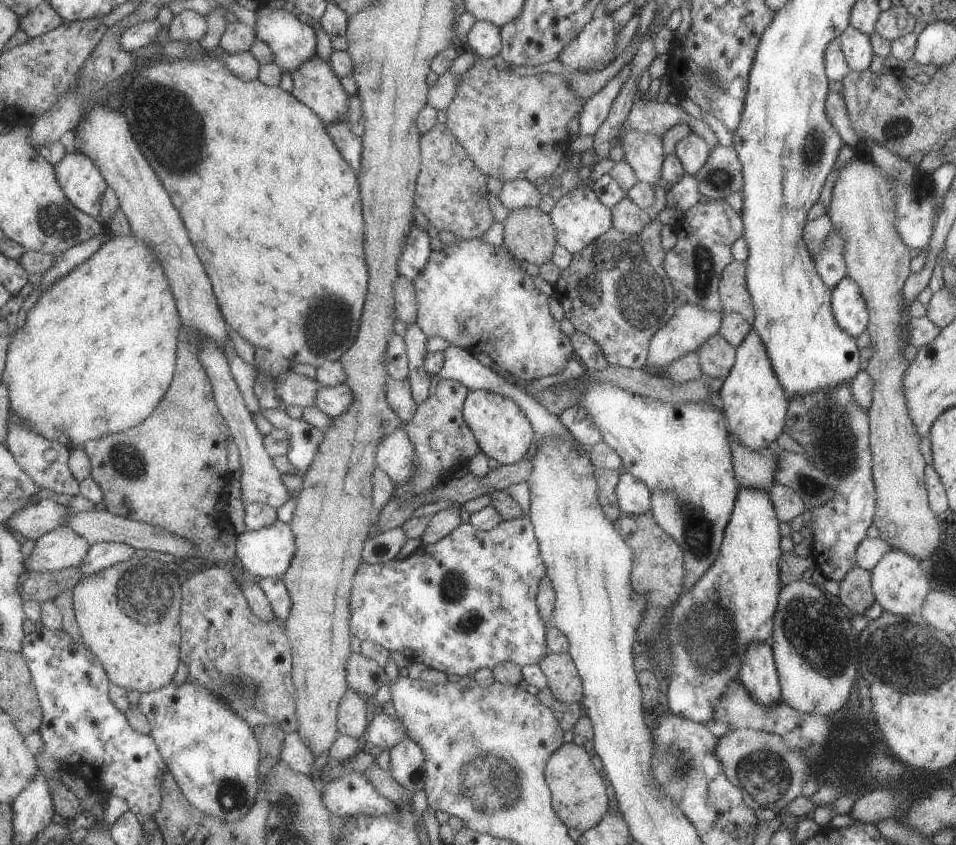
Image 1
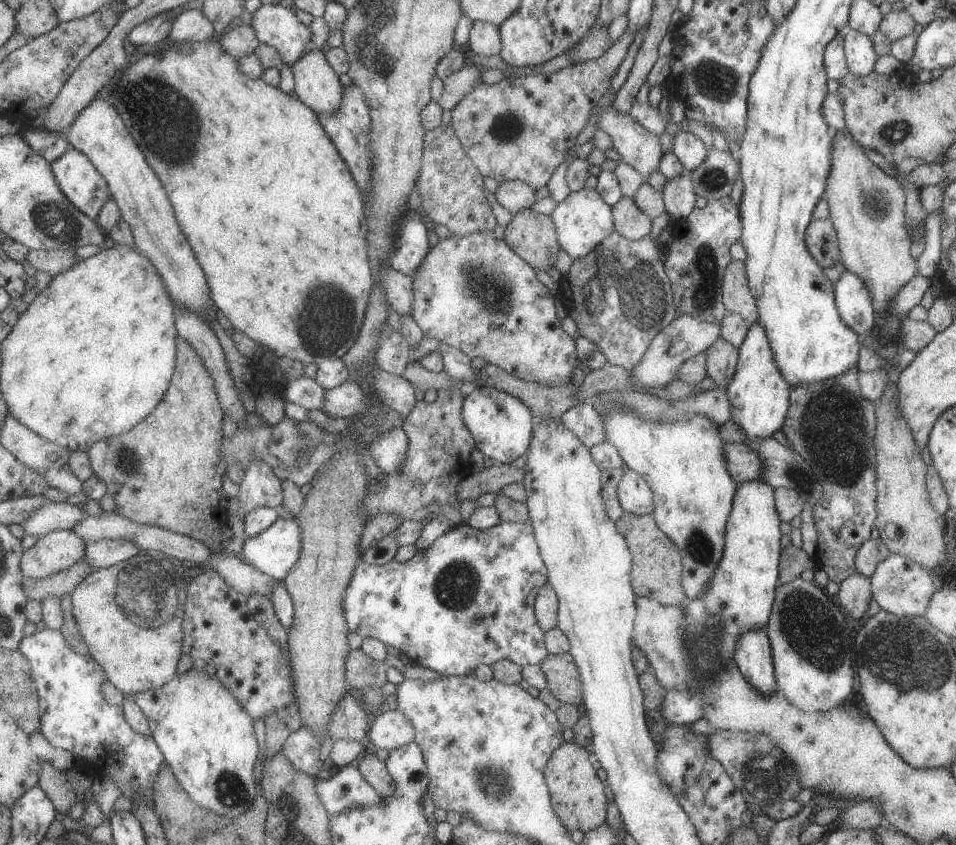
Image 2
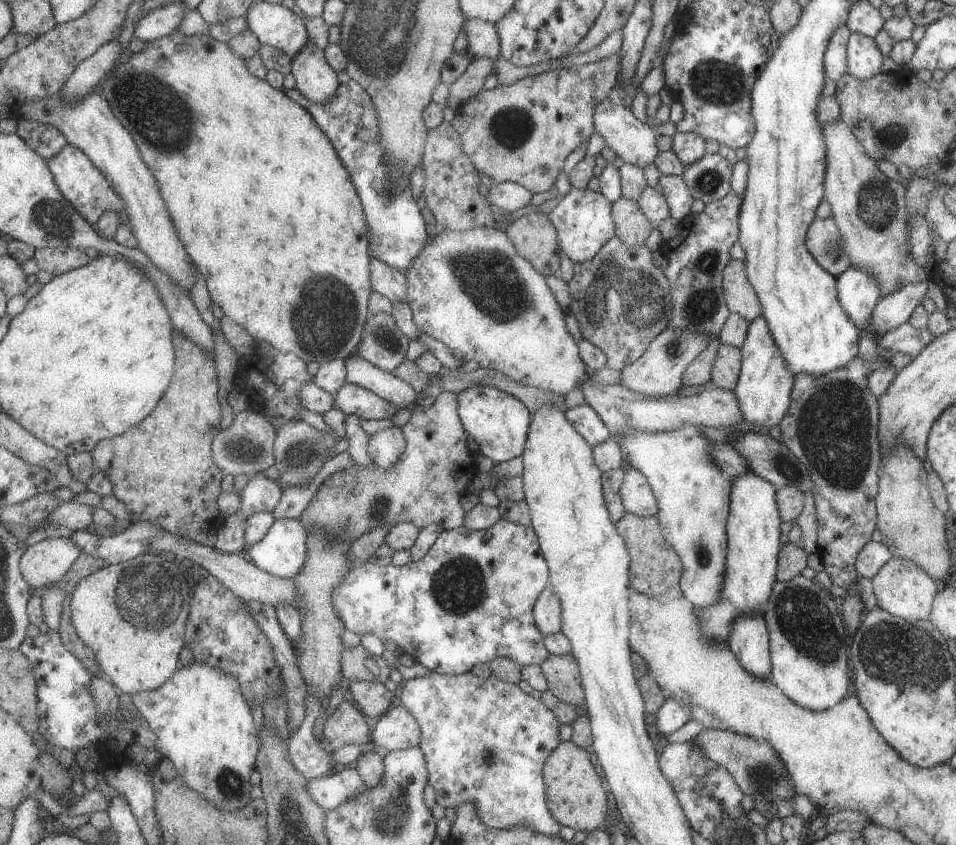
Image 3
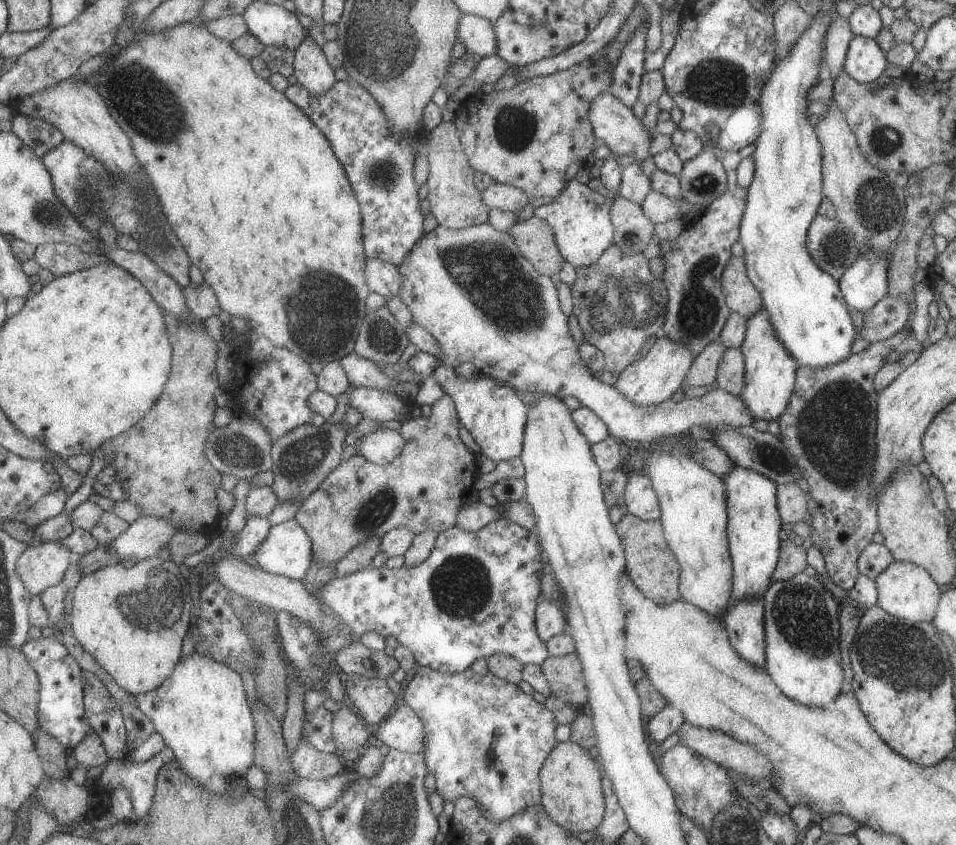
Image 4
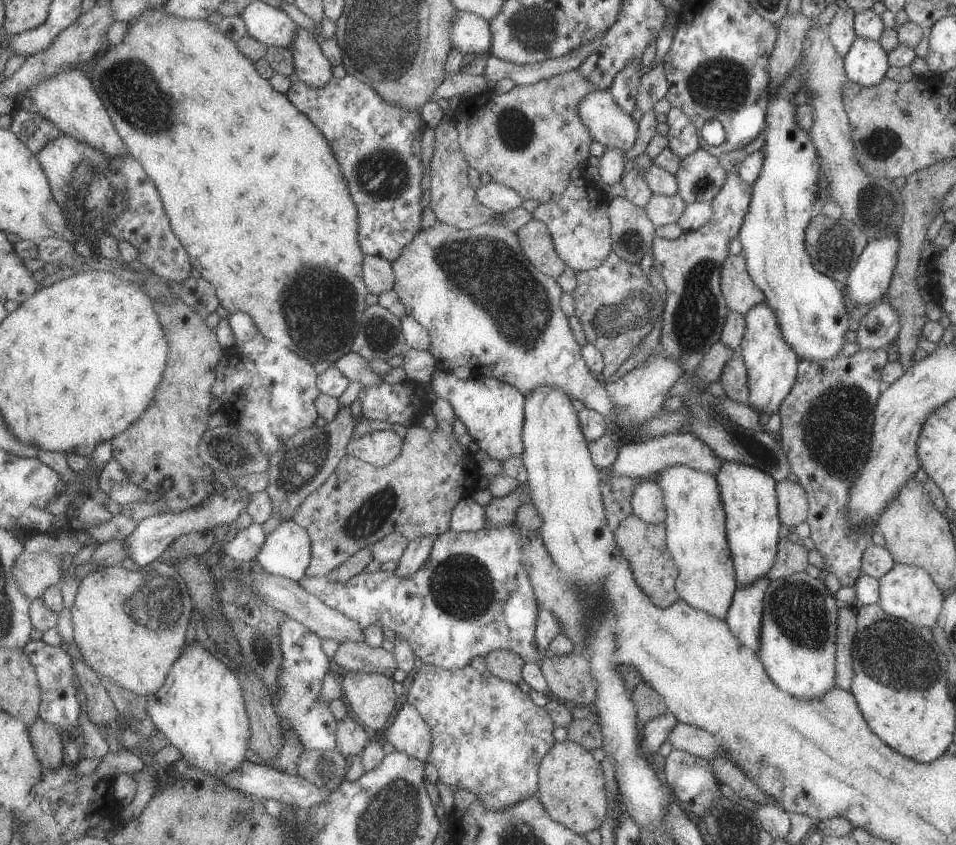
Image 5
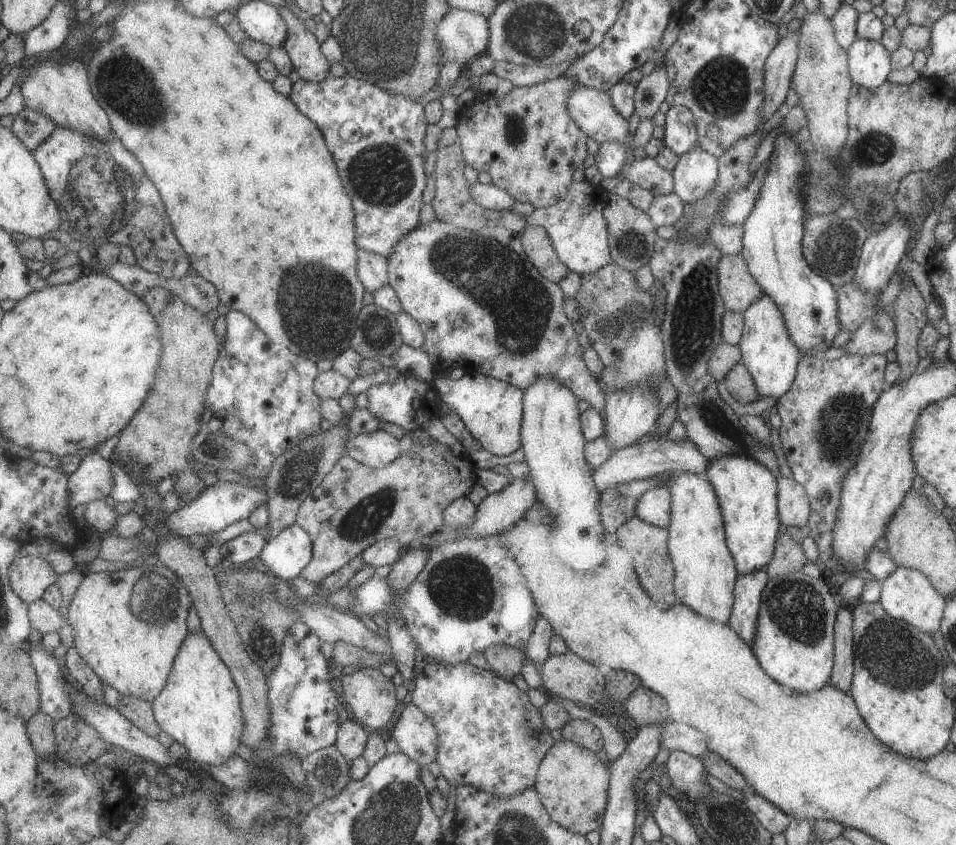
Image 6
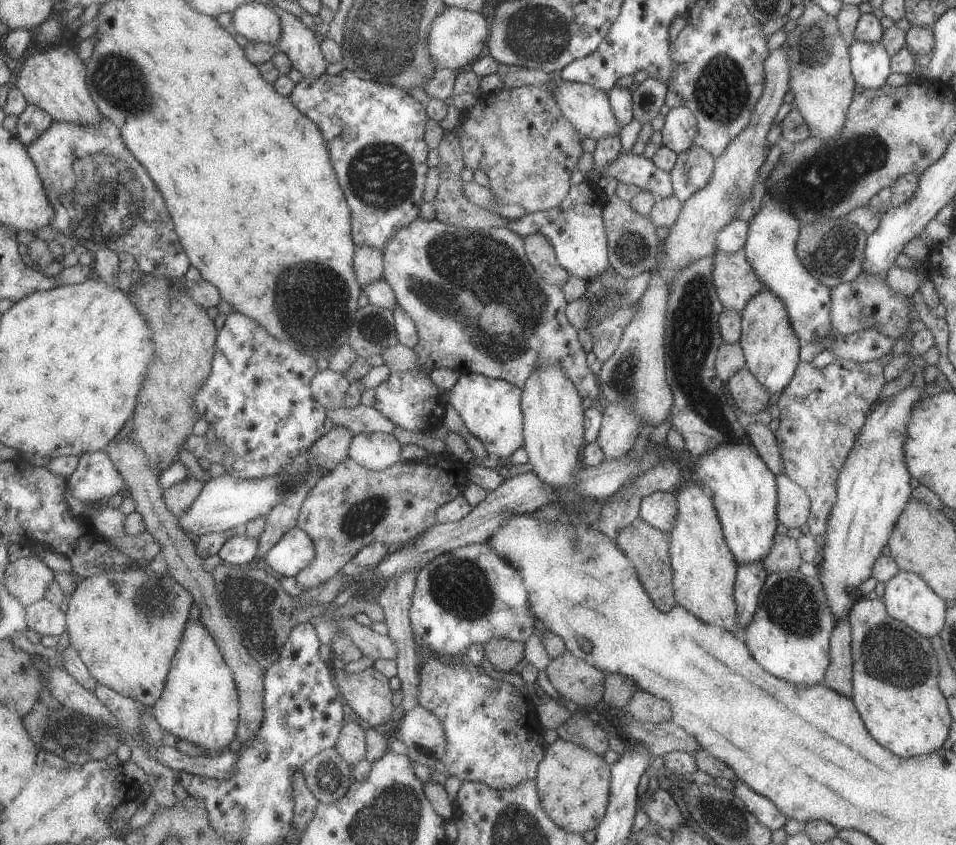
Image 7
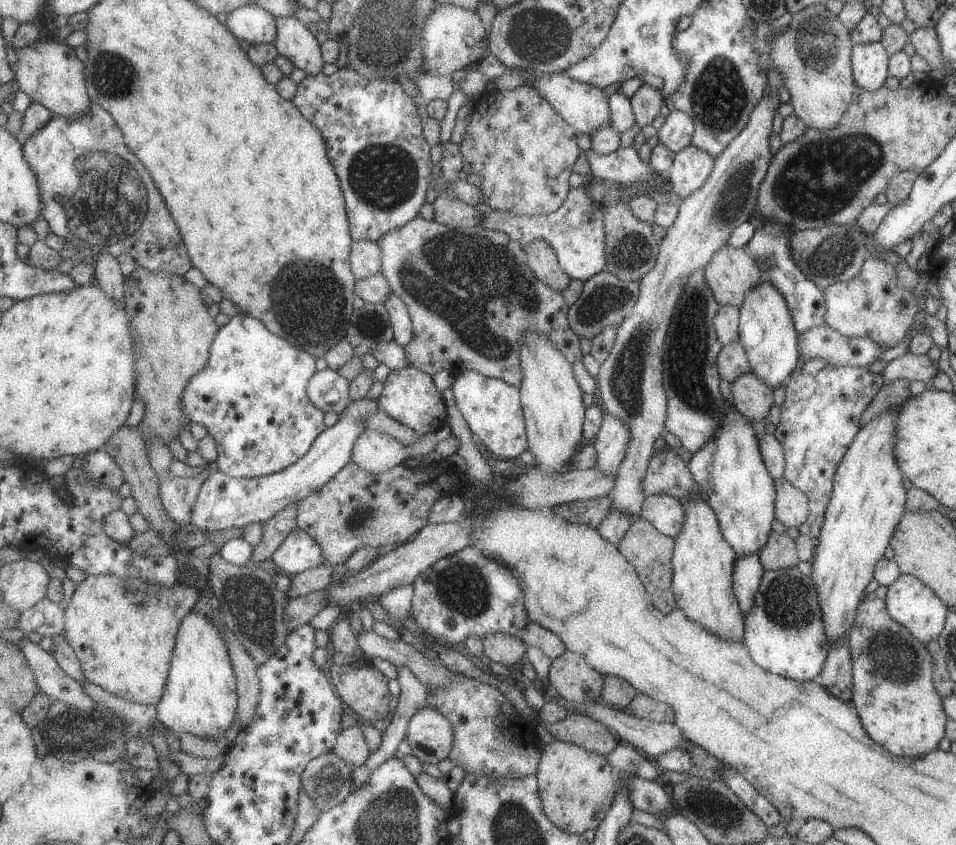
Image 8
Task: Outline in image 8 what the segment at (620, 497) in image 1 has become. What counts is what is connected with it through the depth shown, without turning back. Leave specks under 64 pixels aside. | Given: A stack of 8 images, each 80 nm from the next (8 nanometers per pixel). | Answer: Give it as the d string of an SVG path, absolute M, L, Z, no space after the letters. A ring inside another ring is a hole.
M658 494L644 497L639 518L650 522L656 531L674 539L684 521L684 506L672 496Z

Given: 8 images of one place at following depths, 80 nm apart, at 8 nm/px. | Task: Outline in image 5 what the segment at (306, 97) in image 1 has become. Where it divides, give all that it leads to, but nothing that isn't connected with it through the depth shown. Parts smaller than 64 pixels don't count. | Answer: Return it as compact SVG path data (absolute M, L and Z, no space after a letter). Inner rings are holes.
M301 28L290 50L299 80L313 88L325 88L333 80L333 64L325 56L316 36L317 30Z

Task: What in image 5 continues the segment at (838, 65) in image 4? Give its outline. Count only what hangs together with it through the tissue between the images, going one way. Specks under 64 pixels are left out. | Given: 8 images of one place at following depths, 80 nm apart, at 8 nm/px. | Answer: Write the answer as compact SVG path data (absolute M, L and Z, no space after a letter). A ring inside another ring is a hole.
M849 8L838 9L832 18L826 20L825 30L829 36L829 42L841 58L844 58L851 47L851 42L856 38L853 30L853 16L854 12Z

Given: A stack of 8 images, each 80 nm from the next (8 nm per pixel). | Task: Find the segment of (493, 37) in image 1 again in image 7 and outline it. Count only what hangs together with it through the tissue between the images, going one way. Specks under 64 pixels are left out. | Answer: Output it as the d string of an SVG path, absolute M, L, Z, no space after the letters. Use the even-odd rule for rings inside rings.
M444 7L443 12L432 20L428 32L429 54L437 62L435 68L447 68L458 72L468 68L469 65L485 53L488 39L489 20L481 13L458 9L457 7Z

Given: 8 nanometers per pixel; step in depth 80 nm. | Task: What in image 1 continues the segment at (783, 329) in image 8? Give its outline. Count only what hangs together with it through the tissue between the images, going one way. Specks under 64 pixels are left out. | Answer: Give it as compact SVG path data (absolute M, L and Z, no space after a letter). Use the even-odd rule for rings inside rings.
M753 329L736 347L735 363L716 395L721 400L728 434L745 448L749 450L766 448L783 432L789 397L778 384L769 364L765 346L761 344L757 332L753 332Z

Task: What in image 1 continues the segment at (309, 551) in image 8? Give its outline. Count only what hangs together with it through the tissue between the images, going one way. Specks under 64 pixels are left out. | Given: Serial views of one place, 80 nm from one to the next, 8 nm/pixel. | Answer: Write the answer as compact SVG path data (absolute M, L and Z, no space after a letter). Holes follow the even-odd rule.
M277 520L272 526L263 527L255 531L247 530L238 536L236 563L259 580L266 577L284 577L296 555L297 542L291 523L285 524L285 522Z

